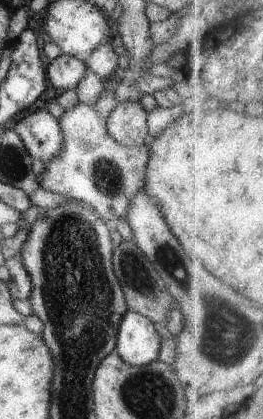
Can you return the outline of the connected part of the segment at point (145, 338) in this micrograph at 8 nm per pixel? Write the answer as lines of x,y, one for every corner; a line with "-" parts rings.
127,310
118,328
115,351
127,364
142,367
158,360
161,341
147,317

